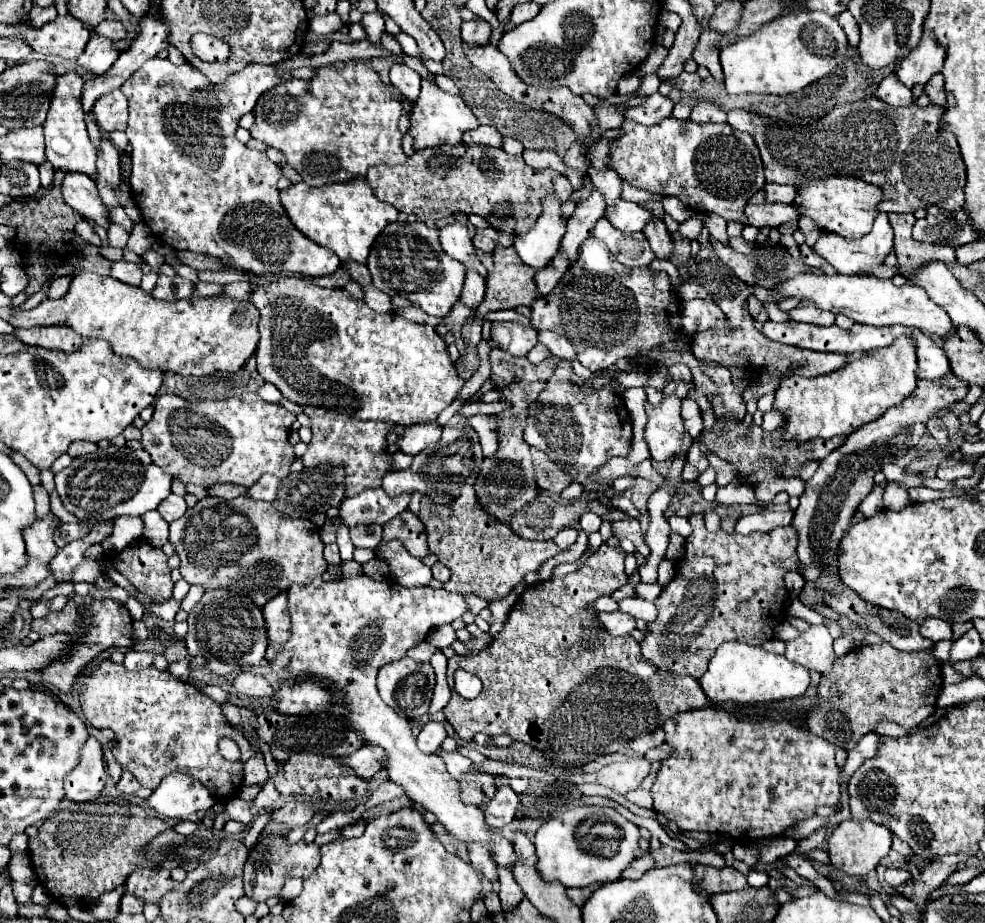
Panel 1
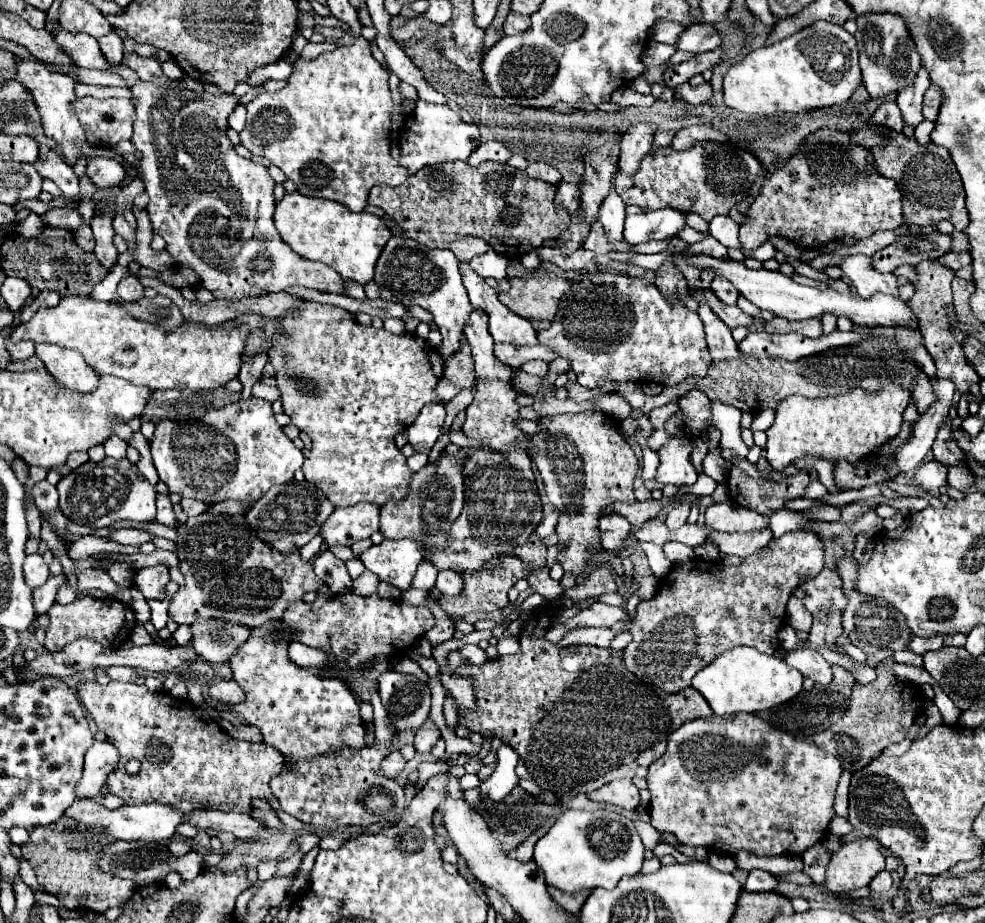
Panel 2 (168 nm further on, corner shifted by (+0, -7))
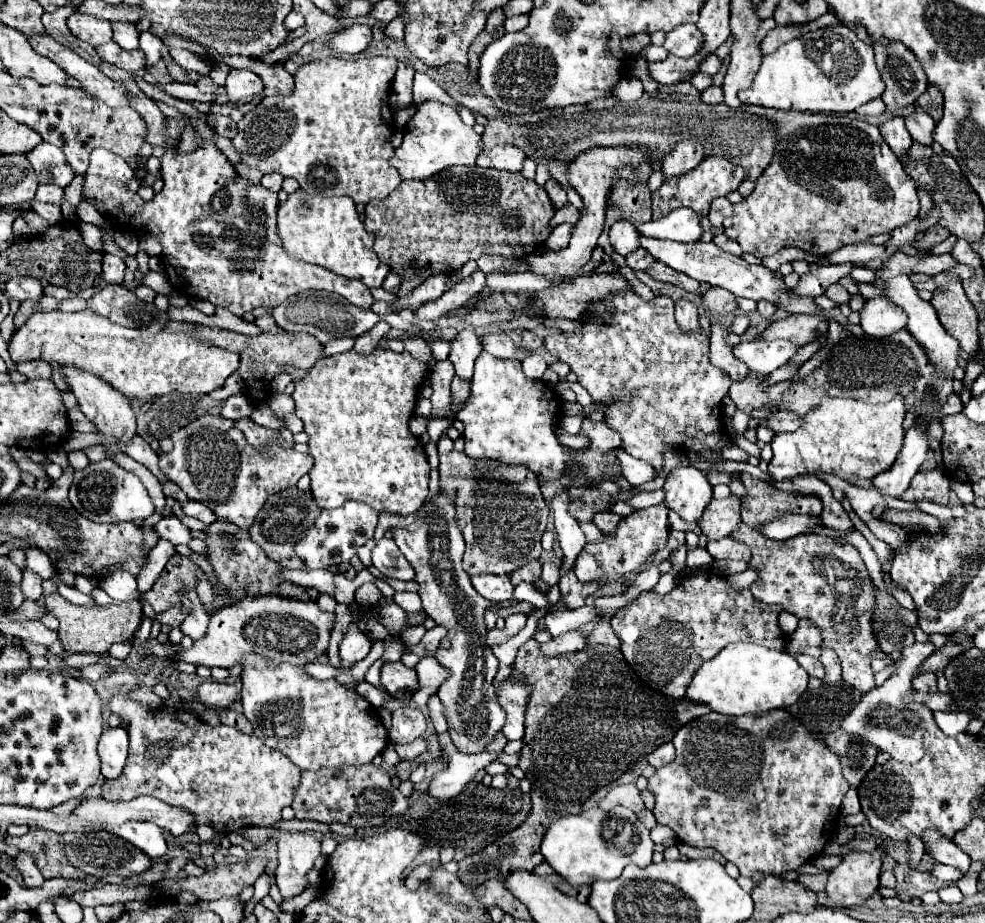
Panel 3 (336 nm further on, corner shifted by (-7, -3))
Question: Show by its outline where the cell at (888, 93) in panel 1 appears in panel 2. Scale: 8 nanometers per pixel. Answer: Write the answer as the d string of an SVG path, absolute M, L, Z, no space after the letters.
M882 103L876 113L872 115L870 119L874 125L884 125L896 133L902 133L902 127L904 127L904 121L902 121L902 115L900 115L900 109L896 103Z

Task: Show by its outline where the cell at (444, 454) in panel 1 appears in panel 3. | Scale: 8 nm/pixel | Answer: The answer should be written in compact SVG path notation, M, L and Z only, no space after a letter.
M439 491L417 513L419 517L409 527L391 529L393 541L415 569L425 613L435 619L437 625L449 629L447 637L451 645L439 647L435 653L435 659L449 671L449 677L437 691L445 707L449 735L461 753L481 753L505 723L505 709L499 705L493 689L499 663L485 641L487 627L483 623L483 613L491 603L473 589L469 575L461 567L465 541L455 519L453 499Z

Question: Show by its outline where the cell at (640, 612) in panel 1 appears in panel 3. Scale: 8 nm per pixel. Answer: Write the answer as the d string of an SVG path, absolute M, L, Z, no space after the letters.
M581 607L581 609L555 609L551 613L545 615L543 623L545 623L545 629L555 637L555 635L561 635L561 633L567 633L571 629L579 629L587 623L593 623L597 619L597 609L595 607Z

